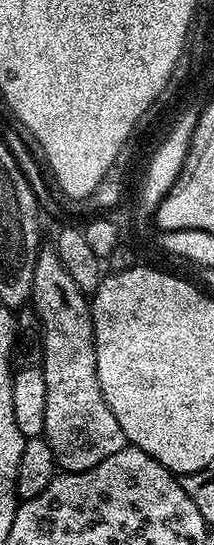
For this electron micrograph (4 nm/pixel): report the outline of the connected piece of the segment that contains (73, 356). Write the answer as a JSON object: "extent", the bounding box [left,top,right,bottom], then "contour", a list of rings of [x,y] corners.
{"extent":[29,248,128,473],"contour":[[[40,248],[33,267],[33,287],[29,298],[30,308],[39,312],[39,325],[43,328],[43,362],[41,368],[45,375],[45,427],[43,437],[55,456],[56,466],[68,473],[80,473],[97,467],[109,455],[117,455],[128,444],[128,439],[121,431],[121,423],[113,415],[109,403],[105,403],[105,395],[101,391],[101,383],[97,379],[97,355],[95,354],[95,332],[88,298],[69,279],[65,267],[61,267],[61,259],[54,248]]]}

